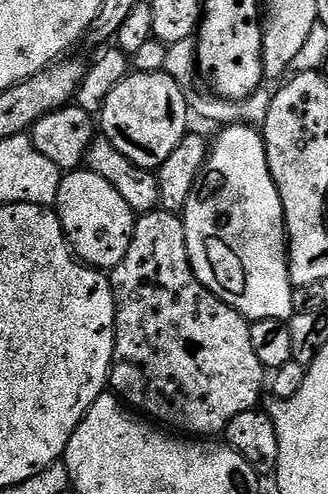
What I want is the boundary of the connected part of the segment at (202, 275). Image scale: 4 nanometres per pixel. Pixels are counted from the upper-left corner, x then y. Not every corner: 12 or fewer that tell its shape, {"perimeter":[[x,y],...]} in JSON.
{"perimeter":[[259,128],[219,130],[182,214],[198,280],[288,321],[284,208]]}

